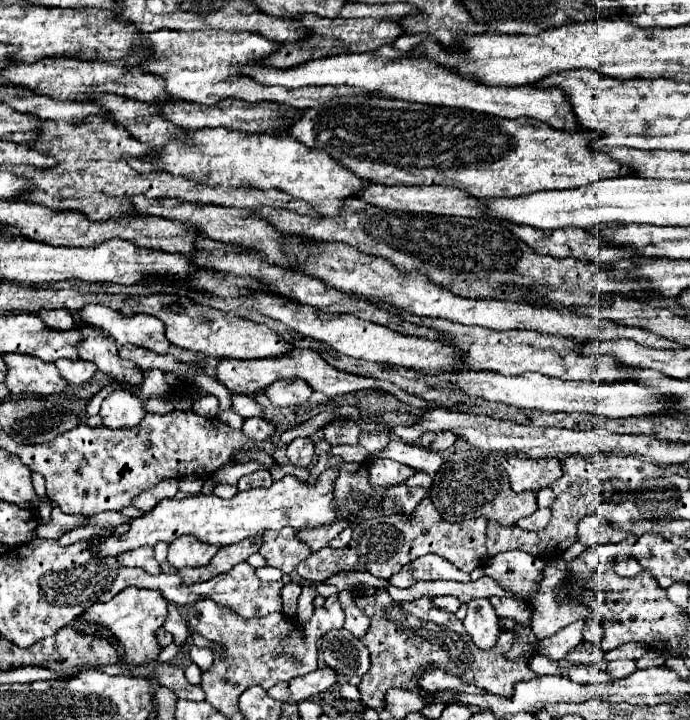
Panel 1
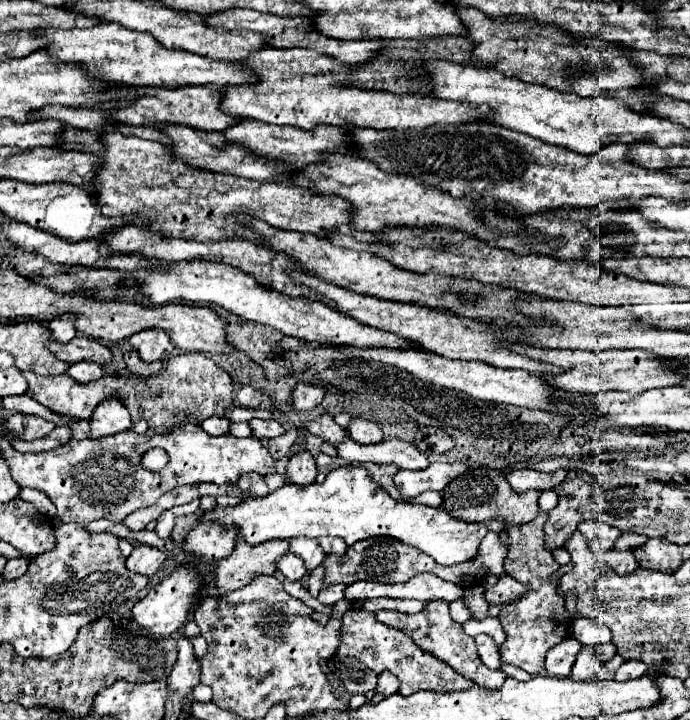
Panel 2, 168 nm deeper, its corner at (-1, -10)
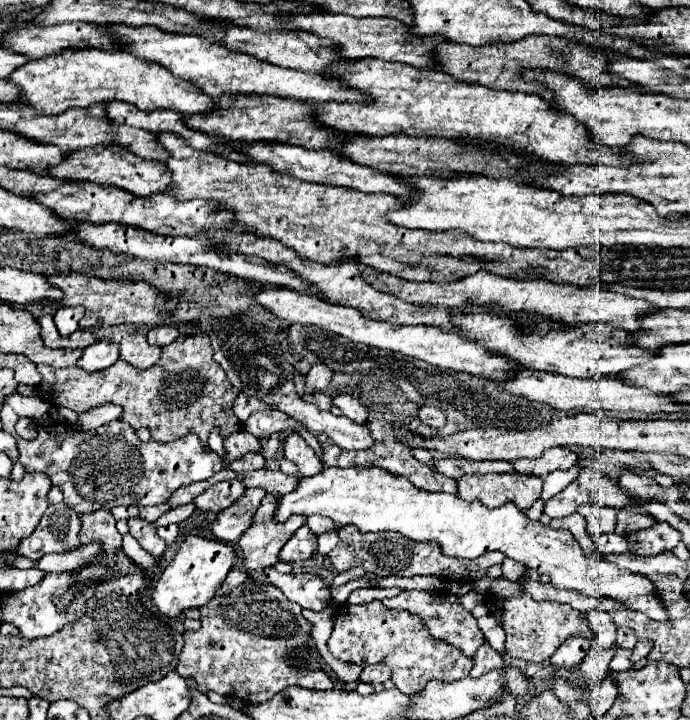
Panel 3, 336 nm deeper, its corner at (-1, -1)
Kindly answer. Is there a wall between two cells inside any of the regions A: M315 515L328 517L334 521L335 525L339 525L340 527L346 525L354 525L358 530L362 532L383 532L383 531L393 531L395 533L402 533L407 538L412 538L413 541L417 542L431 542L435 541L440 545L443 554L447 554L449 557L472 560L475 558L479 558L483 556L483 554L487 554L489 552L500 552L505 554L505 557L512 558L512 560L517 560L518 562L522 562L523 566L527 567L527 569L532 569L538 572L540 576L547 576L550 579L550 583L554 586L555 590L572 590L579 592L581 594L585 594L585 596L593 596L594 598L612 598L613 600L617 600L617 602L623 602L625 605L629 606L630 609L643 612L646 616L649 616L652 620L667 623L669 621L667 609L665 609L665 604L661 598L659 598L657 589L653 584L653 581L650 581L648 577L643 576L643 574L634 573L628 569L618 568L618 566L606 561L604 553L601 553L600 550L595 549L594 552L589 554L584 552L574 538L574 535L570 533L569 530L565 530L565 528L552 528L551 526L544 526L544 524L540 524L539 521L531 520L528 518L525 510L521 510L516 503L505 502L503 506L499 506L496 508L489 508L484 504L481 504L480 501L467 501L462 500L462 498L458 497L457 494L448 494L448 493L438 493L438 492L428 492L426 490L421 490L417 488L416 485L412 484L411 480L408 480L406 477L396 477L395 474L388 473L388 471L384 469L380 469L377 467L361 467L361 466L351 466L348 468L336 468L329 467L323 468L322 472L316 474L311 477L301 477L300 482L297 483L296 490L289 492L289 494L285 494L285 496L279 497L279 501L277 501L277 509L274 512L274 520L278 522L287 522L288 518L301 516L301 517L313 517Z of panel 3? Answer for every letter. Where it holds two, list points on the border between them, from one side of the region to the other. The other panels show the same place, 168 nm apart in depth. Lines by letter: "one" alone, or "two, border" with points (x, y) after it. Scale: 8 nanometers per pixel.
A: one

